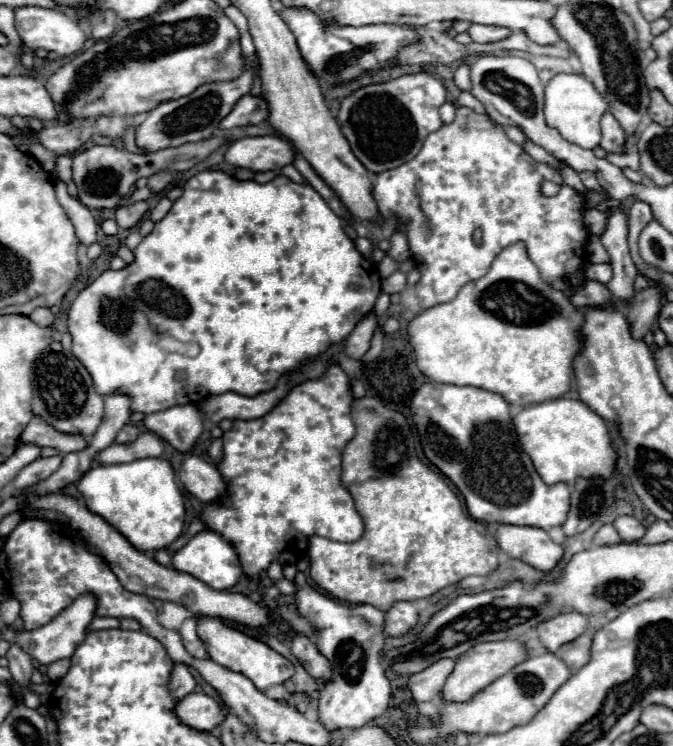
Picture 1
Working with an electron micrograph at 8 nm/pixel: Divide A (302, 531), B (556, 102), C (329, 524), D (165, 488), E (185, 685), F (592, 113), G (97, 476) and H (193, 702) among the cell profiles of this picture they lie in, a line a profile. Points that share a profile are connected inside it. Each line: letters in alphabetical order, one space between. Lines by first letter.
A C
B F
D G
E
H

